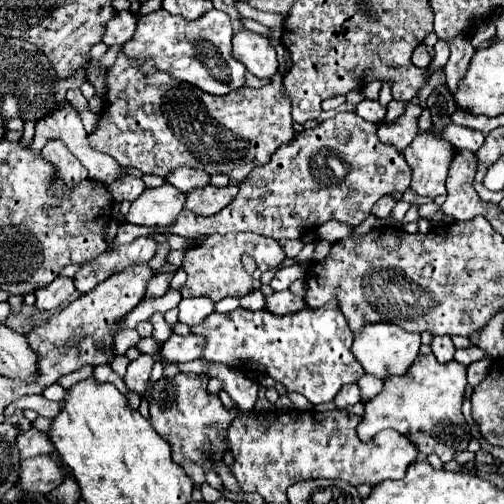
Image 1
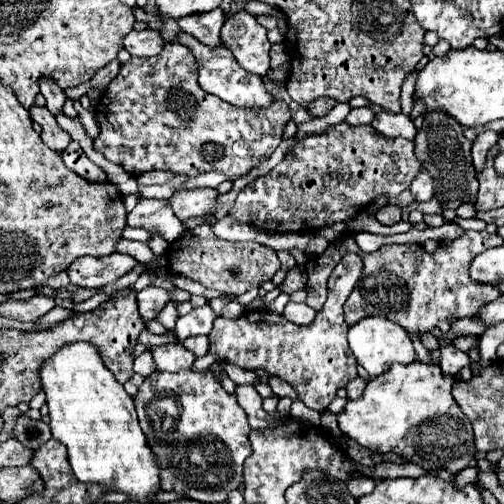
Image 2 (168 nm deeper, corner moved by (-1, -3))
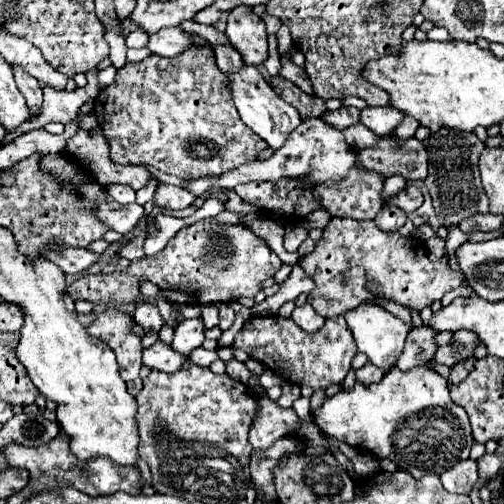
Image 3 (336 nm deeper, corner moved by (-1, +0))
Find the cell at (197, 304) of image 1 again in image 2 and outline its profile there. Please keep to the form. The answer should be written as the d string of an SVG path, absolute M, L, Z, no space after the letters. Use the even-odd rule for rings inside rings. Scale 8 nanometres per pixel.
M203 305L203 307L193 309L191 313L179 317L179 319L177 319L177 327L175 327L177 339L179 339L179 341L185 341L187 337L209 333L211 327L213 327L215 317L217 317L217 315L211 311L209 305Z

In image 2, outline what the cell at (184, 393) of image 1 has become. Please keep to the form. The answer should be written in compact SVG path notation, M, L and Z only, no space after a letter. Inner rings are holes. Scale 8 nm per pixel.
M155 371L139 387L139 393L135 395L135 407L141 429L159 463L163 491L175 491L179 497L203 503L225 503L229 493L243 483L243 461L251 455L251 427L247 423L247 413L239 407L235 395L229 395L211 371Z

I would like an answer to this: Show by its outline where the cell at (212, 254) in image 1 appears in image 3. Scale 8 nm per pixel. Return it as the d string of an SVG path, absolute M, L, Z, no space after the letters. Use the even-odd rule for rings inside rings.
M205 218L193 226L181 228L169 242L167 246L157 252L151 258L143 258L137 262L131 262L131 266L127 268L125 274L97 274L97 276L83 276L79 280L75 280L71 286L67 286L67 294L75 300L87 300L93 304L123 304L123 302L133 302L133 300L147 300L139 294L139 280L151 280L155 282L161 290L163 296L169 302L177 302L177 304L217 304L217 302L235 302L241 296L255 296L261 290L263 280L273 278L275 272L279 270L281 260L277 258L277 254L261 240L257 238L249 228L245 226L237 226L237 224L219 224L211 218Z

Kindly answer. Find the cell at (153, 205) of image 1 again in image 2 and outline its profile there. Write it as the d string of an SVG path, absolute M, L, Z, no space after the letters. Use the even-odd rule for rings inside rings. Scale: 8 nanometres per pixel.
M139 199L135 209L127 215L129 227L143 227L149 233L159 231L169 243L181 237L183 223L173 215L171 205L163 199Z

